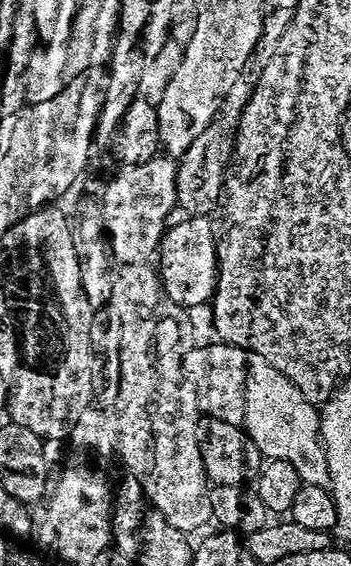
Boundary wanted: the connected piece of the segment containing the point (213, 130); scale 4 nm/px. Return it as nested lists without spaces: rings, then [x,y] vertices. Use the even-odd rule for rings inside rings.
[[[255,47],[254,52],[248,58],[248,63],[244,65],[244,70],[240,73],[236,87],[226,92],[216,118],[210,120],[210,124],[206,124],[206,128],[202,131],[202,136],[198,136],[198,140],[194,140],[194,144],[190,144],[190,148],[184,154],[179,155],[176,169],[176,204],[181,211],[184,209],[185,215],[202,218],[211,215],[221,205],[224,175],[234,154],[236,127],[240,125],[242,112],[262,76],[264,71],[260,67],[262,62],[268,62],[264,59],[264,50]]]

